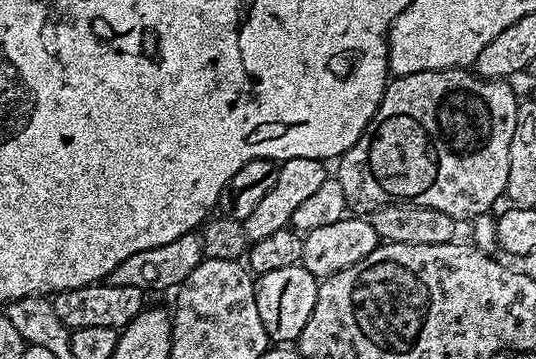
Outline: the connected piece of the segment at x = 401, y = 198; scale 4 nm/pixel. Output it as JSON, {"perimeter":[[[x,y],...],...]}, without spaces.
{"perimeter":[[[453,67],[443,71],[425,71],[391,78],[386,84],[386,92],[382,95],[376,113],[368,121],[364,133],[356,141],[356,145],[349,147],[337,160],[336,177],[340,181],[340,189],[344,189],[346,206],[354,213],[369,213],[377,211],[379,207],[387,207],[390,203],[415,203],[428,209],[440,209],[440,213],[448,213],[455,221],[473,221],[479,215],[485,215],[491,210],[490,206],[506,194],[508,185],[508,149],[512,146],[512,132],[516,129],[516,109],[519,96],[514,96],[509,82],[501,79],[483,79],[481,75],[470,69]]]}

